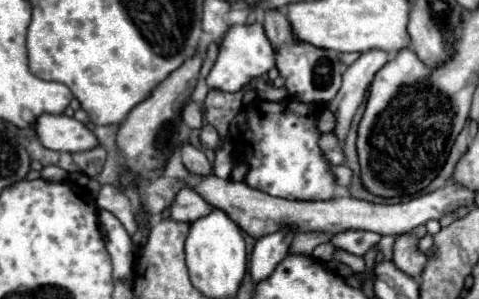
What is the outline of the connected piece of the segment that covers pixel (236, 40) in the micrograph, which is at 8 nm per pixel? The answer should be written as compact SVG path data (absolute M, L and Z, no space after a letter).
M251 23L251 25L233 25L229 27L227 35L221 41L219 47L219 57L207 77L209 89L219 89L227 93L235 93L247 85L247 81L263 77L269 70L275 67L275 52L271 46L271 41L267 39L263 25L261 23Z

